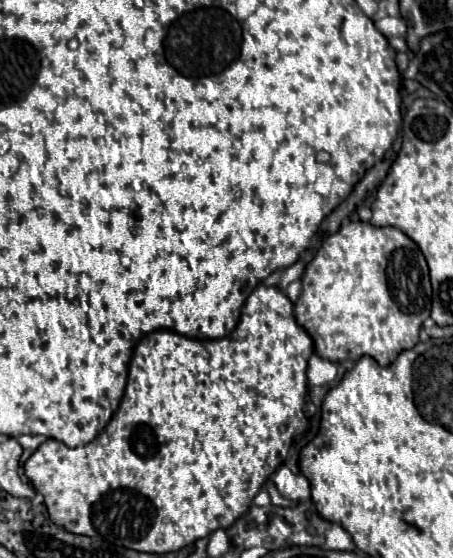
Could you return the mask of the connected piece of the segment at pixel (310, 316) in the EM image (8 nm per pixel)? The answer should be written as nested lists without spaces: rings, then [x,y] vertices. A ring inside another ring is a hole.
[[[350,221],[350,223],[342,225],[336,233],[328,235],[324,239],[324,243],[320,245],[316,257],[306,265],[306,271],[302,275],[302,293],[300,293],[300,297],[298,297],[296,305],[294,305],[294,315],[296,315],[298,325],[304,327],[308,331],[308,335],[312,337],[314,353],[320,355],[322,359],[342,363],[342,361],[348,361],[348,359],[358,361],[360,357],[368,355],[368,357],[376,359],[380,367],[388,367],[390,363],[394,363],[394,359],[400,355],[400,351],[412,349],[418,343],[420,327],[422,327],[424,319],[430,317],[430,301],[432,301],[432,287],[430,287],[430,277],[428,277],[428,265],[426,265],[426,259],[424,259],[422,251],[418,249],[418,245],[396,227],[374,227],[370,223],[362,223],[362,221],[354,223],[354,221]]]

